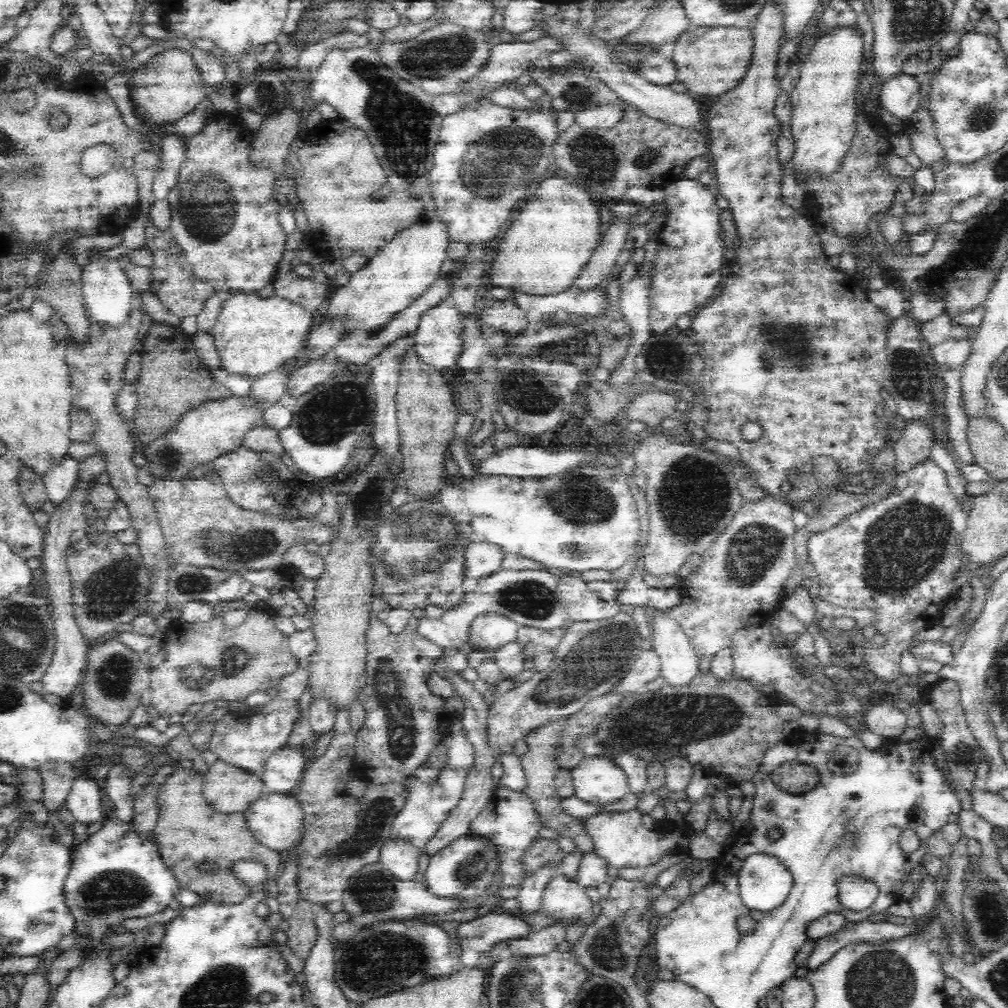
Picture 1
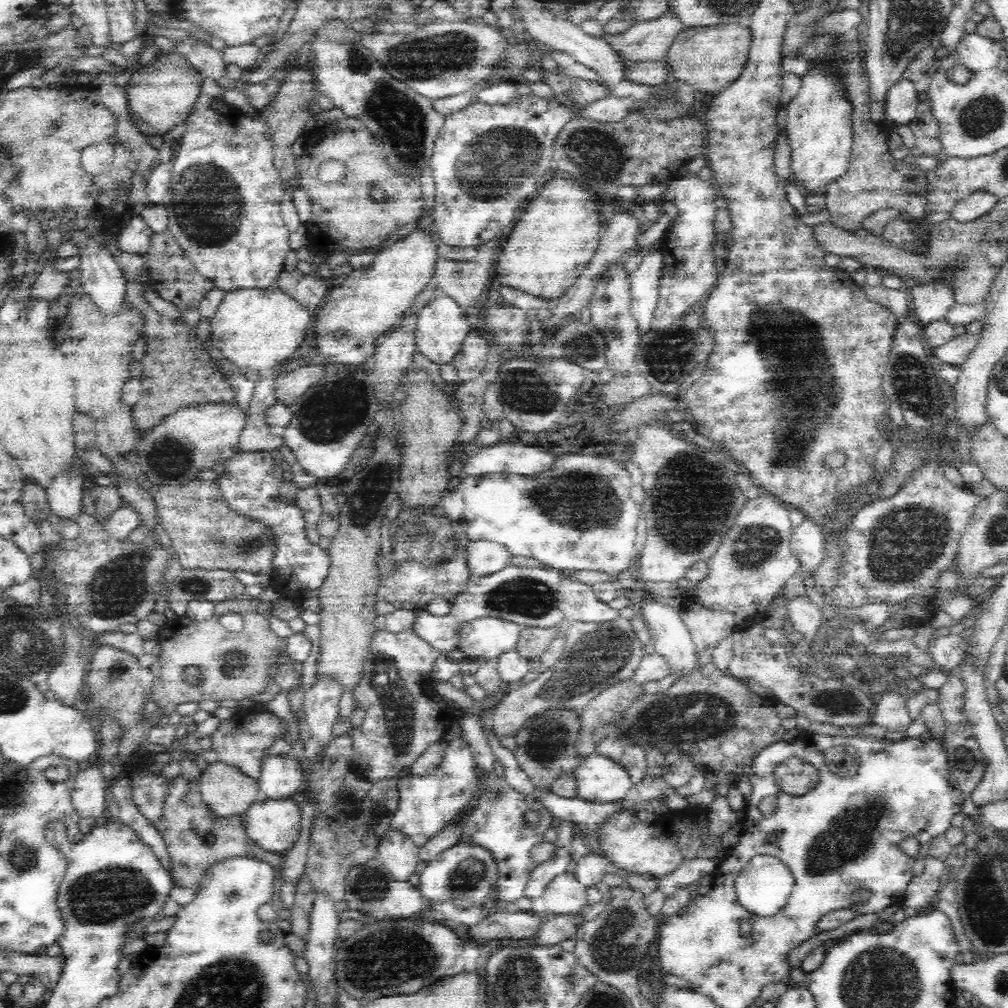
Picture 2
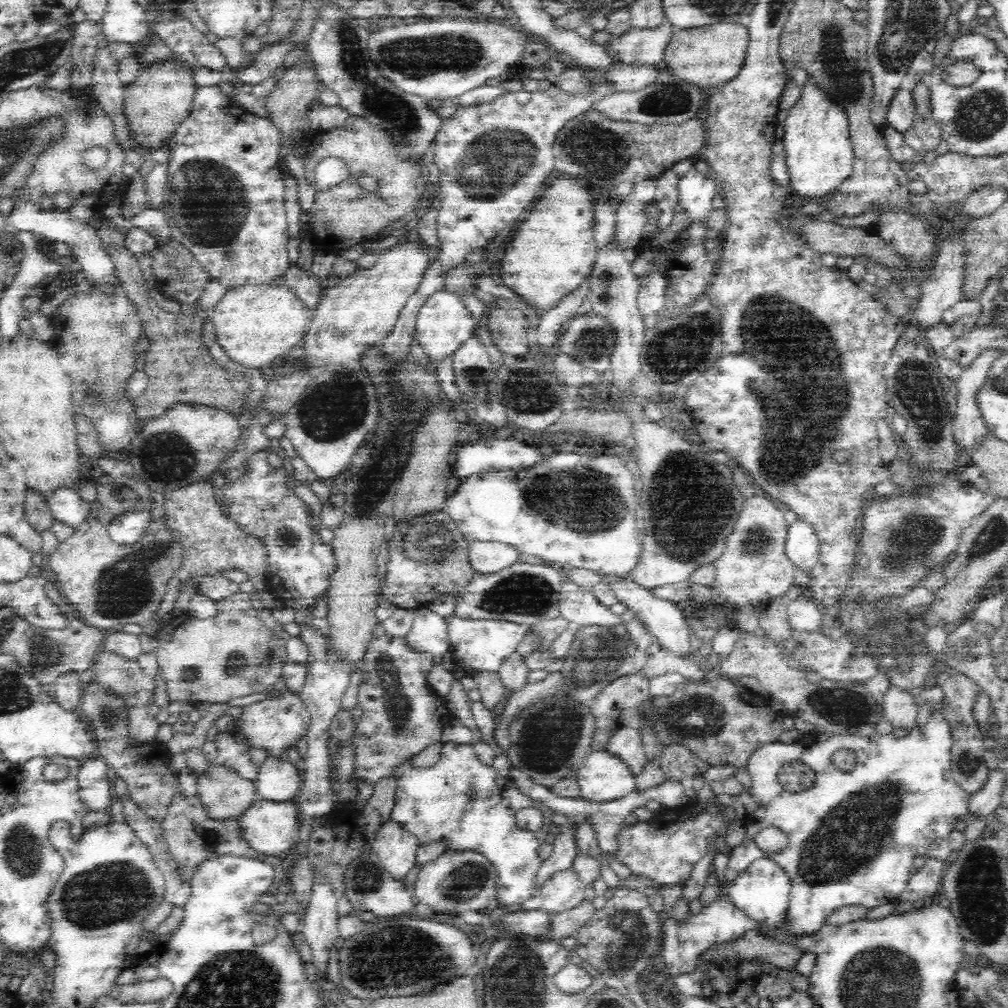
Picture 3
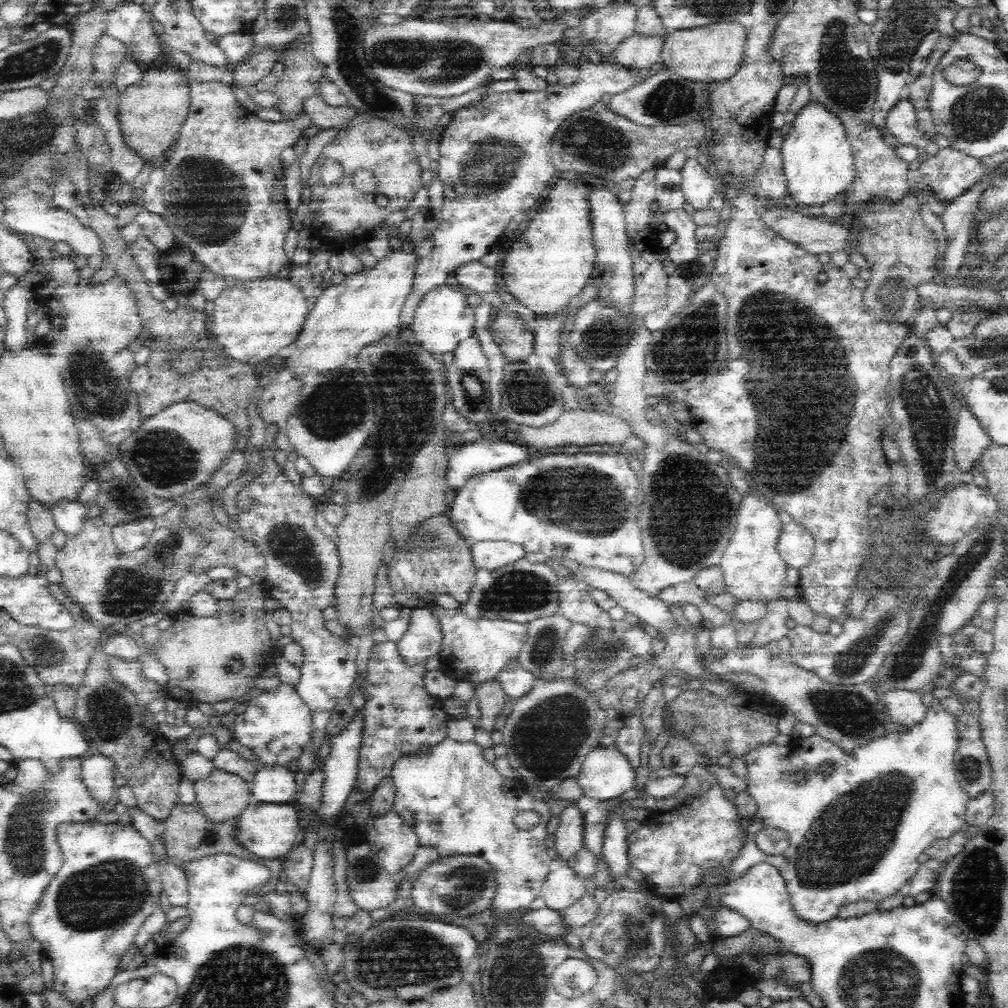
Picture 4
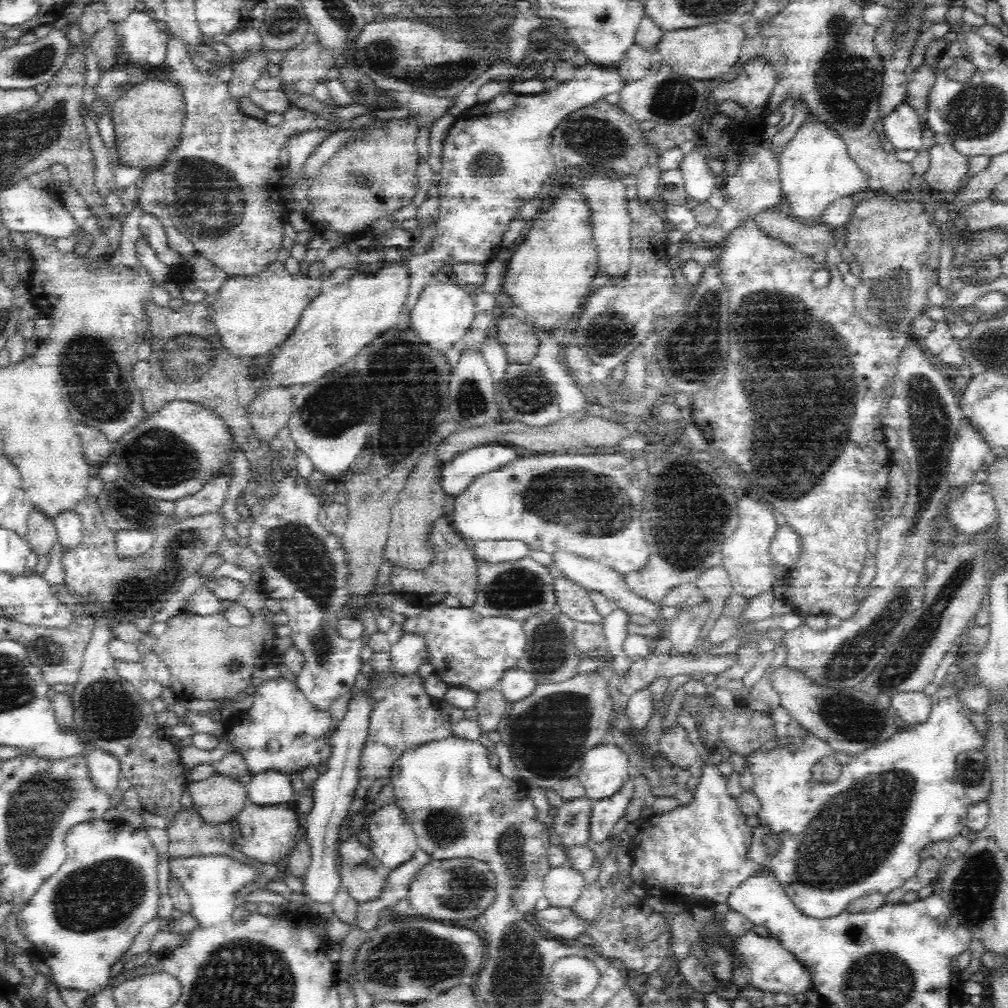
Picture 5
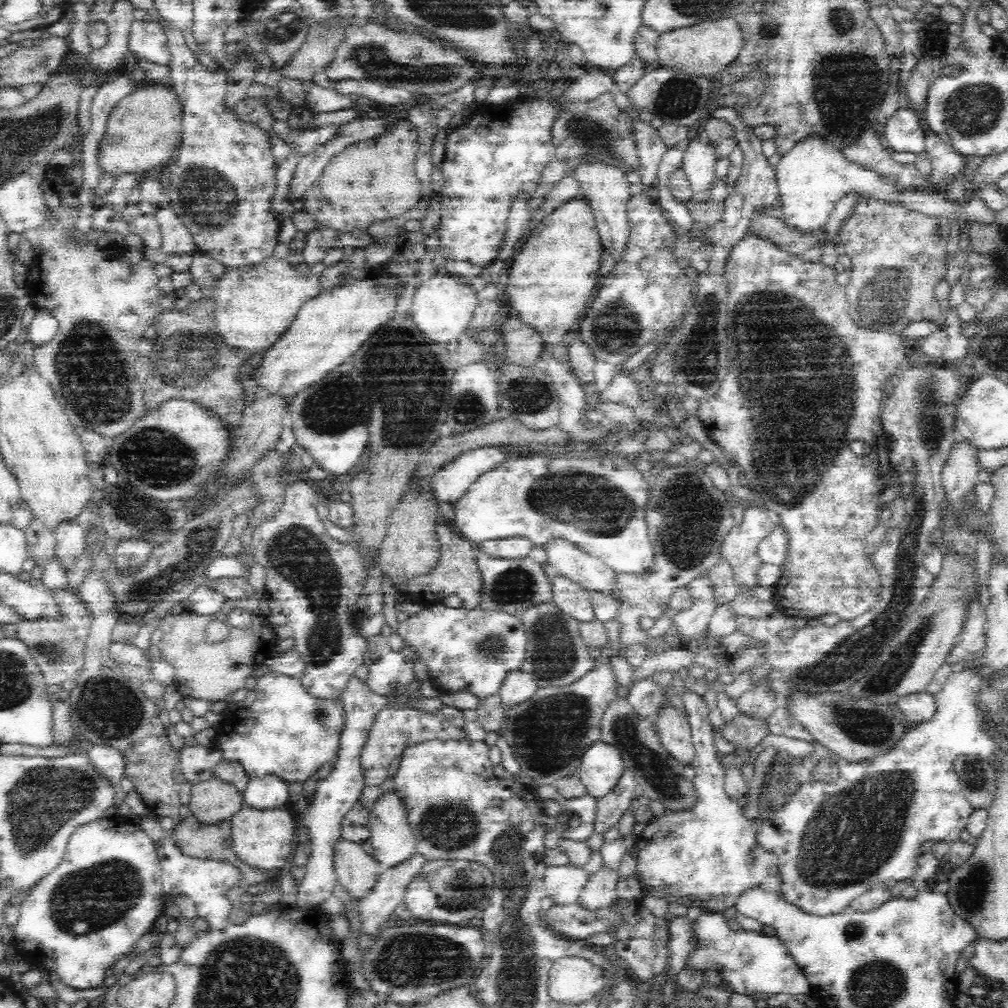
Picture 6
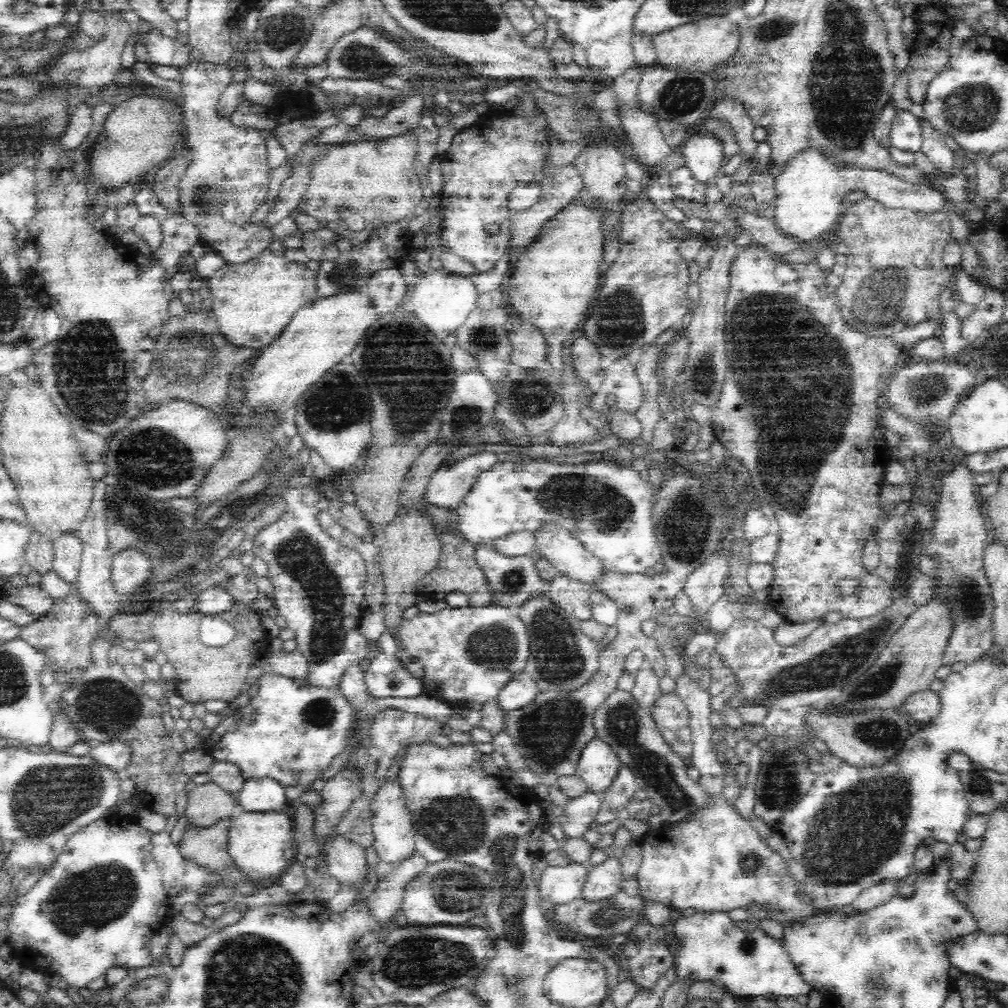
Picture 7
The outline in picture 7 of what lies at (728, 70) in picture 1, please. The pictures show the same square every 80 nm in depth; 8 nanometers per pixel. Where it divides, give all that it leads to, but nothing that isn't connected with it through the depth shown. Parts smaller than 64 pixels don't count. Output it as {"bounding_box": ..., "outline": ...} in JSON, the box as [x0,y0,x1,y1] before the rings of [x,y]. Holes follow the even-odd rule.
{"bounding_box":[652,16,740,74],"outline":[[[706,16],[702,20],[680,24],[677,28],[667,32],[662,32],[652,37],[655,54],[657,57],[656,64],[664,64],[668,68],[688,68],[691,72],[702,72],[713,74],[718,65],[727,63],[738,50],[740,43],[740,34],[737,24],[732,24],[726,16]]]}

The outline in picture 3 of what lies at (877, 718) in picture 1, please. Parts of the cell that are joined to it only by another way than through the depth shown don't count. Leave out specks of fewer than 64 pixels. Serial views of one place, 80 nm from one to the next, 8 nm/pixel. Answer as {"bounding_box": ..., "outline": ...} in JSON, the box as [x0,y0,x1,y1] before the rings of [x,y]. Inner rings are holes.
{"bounding_box":[880,686,923,729],"outline":[[[896,686],[887,689],[880,705],[880,715],[890,722],[892,728],[913,729],[917,718],[923,714],[917,709],[914,697]]]}

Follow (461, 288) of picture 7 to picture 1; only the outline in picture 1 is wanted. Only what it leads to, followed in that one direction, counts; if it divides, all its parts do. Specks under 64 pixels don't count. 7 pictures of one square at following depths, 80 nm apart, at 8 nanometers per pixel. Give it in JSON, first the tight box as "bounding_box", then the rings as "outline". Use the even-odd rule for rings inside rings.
{"bounding_box":[413,300,463,372],"outline":[[[445,300],[423,312],[422,320],[413,336],[415,349],[422,362],[436,366],[440,372],[457,371],[457,360],[463,349],[461,316]]]}

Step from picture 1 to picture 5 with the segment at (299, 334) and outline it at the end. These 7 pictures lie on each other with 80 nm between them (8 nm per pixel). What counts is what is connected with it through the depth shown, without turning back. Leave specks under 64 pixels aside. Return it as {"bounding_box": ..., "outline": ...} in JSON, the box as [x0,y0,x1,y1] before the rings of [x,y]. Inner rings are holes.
{"bounding_box":[213,261,313,360],"outline":[[[274,261],[258,276],[227,277],[213,302],[214,330],[226,351],[247,360],[268,356],[295,331],[303,310],[313,300],[310,286],[309,277],[289,275],[280,261]]]}

